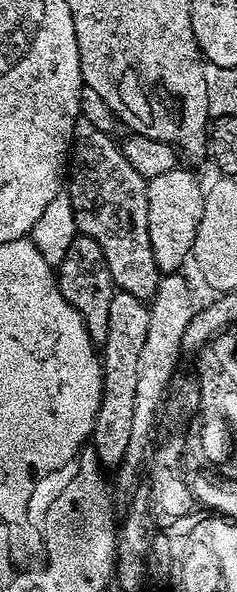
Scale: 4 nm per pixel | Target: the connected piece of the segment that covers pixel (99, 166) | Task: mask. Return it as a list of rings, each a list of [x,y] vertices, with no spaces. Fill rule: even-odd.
[[[82,119],[75,122],[75,135],[71,139],[69,150],[69,173],[71,169],[69,196],[75,216],[75,227],[82,236],[93,239],[101,247],[105,255],[105,263],[109,267],[109,275],[118,292],[150,299],[155,296],[161,274],[153,259],[152,247],[149,243],[148,178],[137,175],[133,163],[125,159],[123,150],[120,144],[114,141],[115,139],[112,134],[93,127],[93,123]]]

